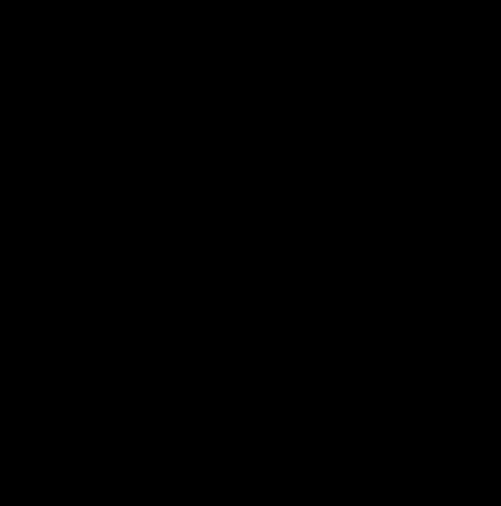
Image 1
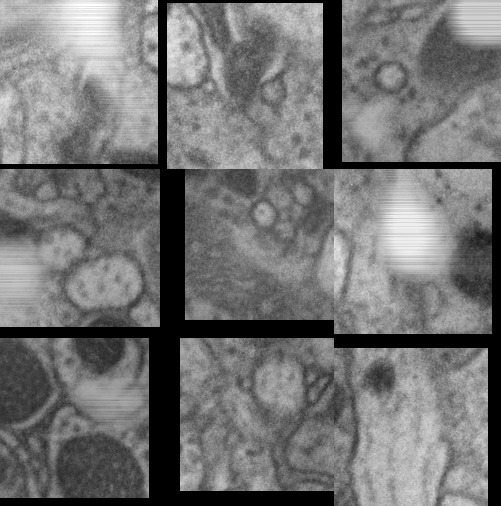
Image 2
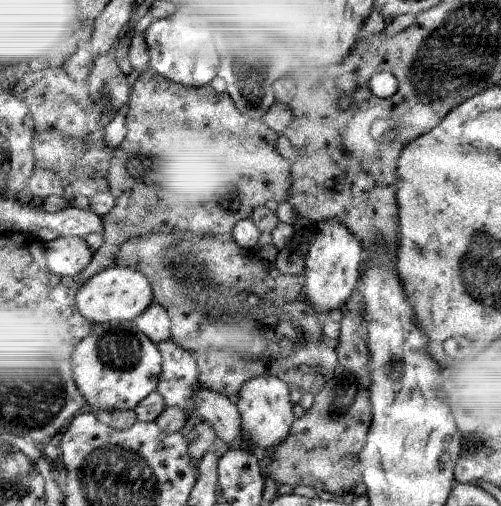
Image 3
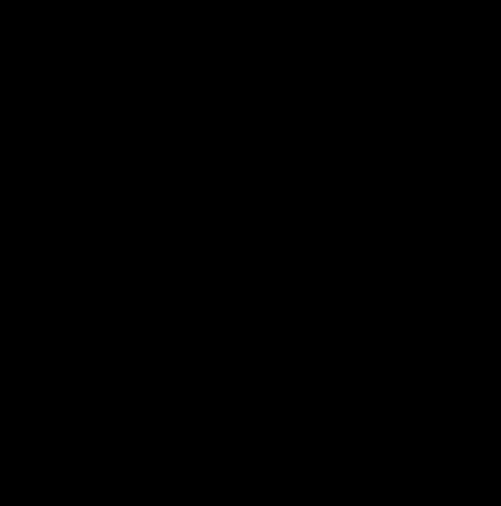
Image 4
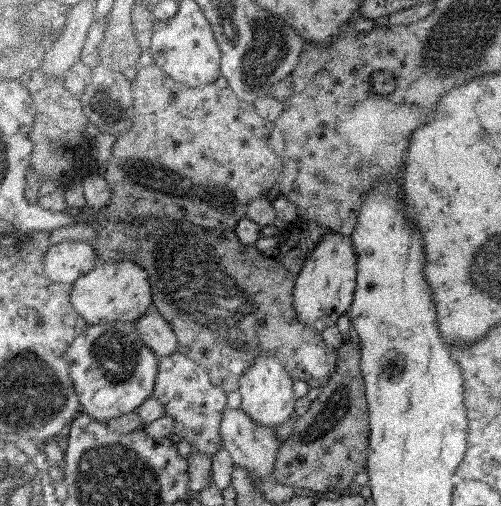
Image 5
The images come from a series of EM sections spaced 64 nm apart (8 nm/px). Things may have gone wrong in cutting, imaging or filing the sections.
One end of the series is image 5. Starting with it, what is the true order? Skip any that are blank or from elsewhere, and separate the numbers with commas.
5, 2, 3

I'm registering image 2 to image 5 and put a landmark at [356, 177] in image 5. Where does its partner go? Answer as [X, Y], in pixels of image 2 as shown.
[347, 174]

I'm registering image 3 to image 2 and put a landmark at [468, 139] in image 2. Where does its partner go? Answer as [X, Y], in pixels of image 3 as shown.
[460, 146]

